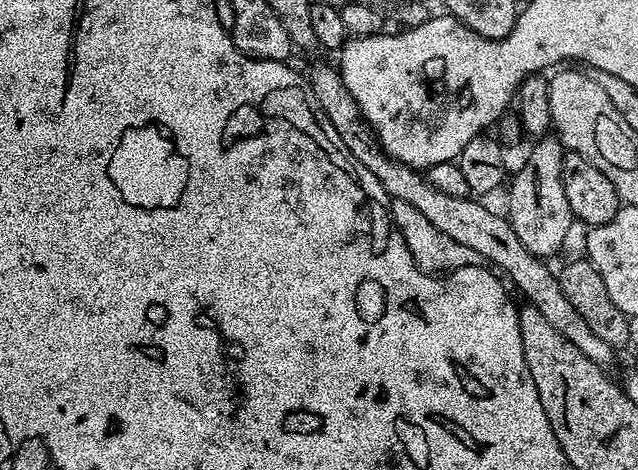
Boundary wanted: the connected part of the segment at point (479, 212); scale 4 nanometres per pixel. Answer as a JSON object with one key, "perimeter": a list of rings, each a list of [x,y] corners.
{"perimeter":[[[325,63],[315,64],[309,75],[309,85],[310,94],[313,93],[319,101],[332,125],[330,128],[342,148],[376,177],[383,185],[388,198],[414,206],[419,213],[427,217],[427,221],[431,221],[431,225],[435,225],[435,229],[439,229],[439,233],[447,233],[451,241],[459,241],[459,245],[467,245],[467,249],[475,249],[475,253],[479,253],[486,264],[494,268],[502,267],[509,274],[508,282],[510,284],[513,282],[529,298],[528,306],[539,309],[539,313],[543,313],[543,321],[547,321],[551,329],[567,337],[567,341],[571,341],[571,345],[575,345],[575,349],[579,349],[579,353],[583,353],[587,361],[595,361],[595,365],[606,369],[612,368],[615,348],[607,345],[603,337],[591,333],[591,325],[587,325],[587,321],[579,317],[575,305],[567,301],[561,288],[561,280],[555,271],[545,264],[548,262],[542,256],[533,255],[527,249],[527,245],[519,241],[519,233],[515,233],[515,229],[509,224],[504,214],[496,215],[487,206],[481,204],[484,202],[473,197],[448,196],[447,193],[442,193],[431,186],[416,168],[396,163],[394,159],[386,155],[378,144],[373,143],[369,128],[363,124],[361,111],[347,92],[346,86],[342,83],[341,74],[334,66],[332,68]]]}

